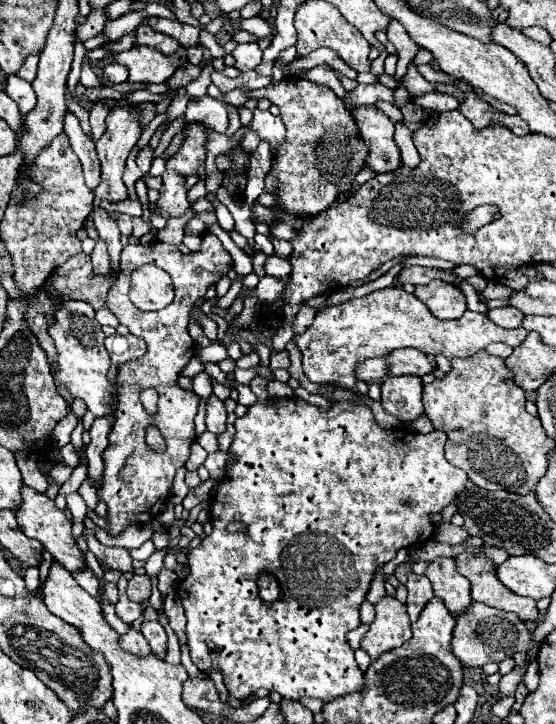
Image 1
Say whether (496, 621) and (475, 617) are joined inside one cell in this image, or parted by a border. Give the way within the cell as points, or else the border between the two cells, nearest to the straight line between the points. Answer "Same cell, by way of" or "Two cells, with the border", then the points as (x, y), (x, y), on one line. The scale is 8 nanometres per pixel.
Same cell, by way of (486, 619)

